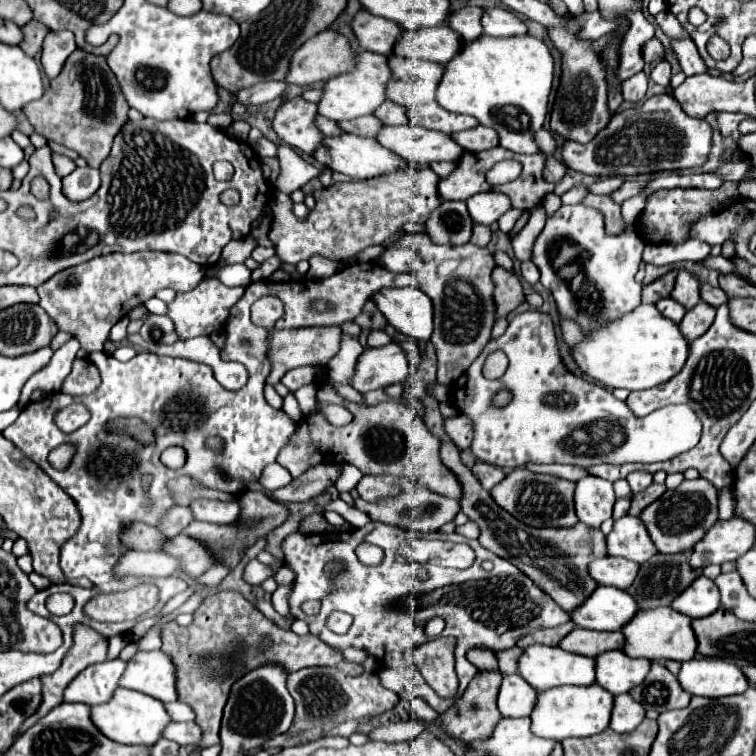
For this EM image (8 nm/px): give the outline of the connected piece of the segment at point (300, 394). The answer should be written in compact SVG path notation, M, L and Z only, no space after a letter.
M310 384L310 386L302 386L302 390L296 390L296 392L294 392L294 396L296 396L296 400L298 400L298 404L300 404L300 409L304 416L314 412L316 393L316 384Z

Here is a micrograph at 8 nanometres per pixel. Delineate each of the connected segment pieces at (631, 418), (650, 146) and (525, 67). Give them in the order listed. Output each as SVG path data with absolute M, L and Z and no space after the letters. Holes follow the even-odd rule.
M536 310L518 314L498 340L486 344L464 378L452 388L456 388L454 406L474 420L472 454L494 466L520 468L526 462L556 462L586 468L604 462L662 462L700 442L702 424L690 406L670 404L644 418L636 418L624 402L612 396L612 392L572 376L558 356L550 316ZM494 350L502 350L510 366L502 378L488 380L482 376L482 364ZM500 388L508 388L514 394L506 408L494 408L490 404ZM460 394L464 400L458 400Z
M664 94L648 98L642 106L616 112L602 134L594 136L588 144L566 140L562 146L562 162L590 176L656 174L660 170L702 166L710 152L710 142L712 128L700 118L690 118L672 96Z
M526 34L526 36L510 36L510 38L494 38L482 36L470 46L466 44L444 68L444 74L438 82L436 102L450 112L474 116L482 126L494 128L500 136L500 146L508 148L516 154L534 154L538 146L534 144L534 132L542 128L546 110L548 110L548 96L552 88L552 74L554 74L554 60L548 52L548 46Z

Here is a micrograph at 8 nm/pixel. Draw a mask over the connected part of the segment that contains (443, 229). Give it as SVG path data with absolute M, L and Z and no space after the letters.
M442 202L424 222L426 234L438 244L464 244L470 240L472 218L464 202Z

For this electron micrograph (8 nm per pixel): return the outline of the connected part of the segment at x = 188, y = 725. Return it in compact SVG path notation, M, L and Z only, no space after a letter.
M170 722L170 726L166 726L166 730L162 732L162 738L172 740L180 746L184 746L184 744L196 746L200 736L202 736L202 732L196 722Z

